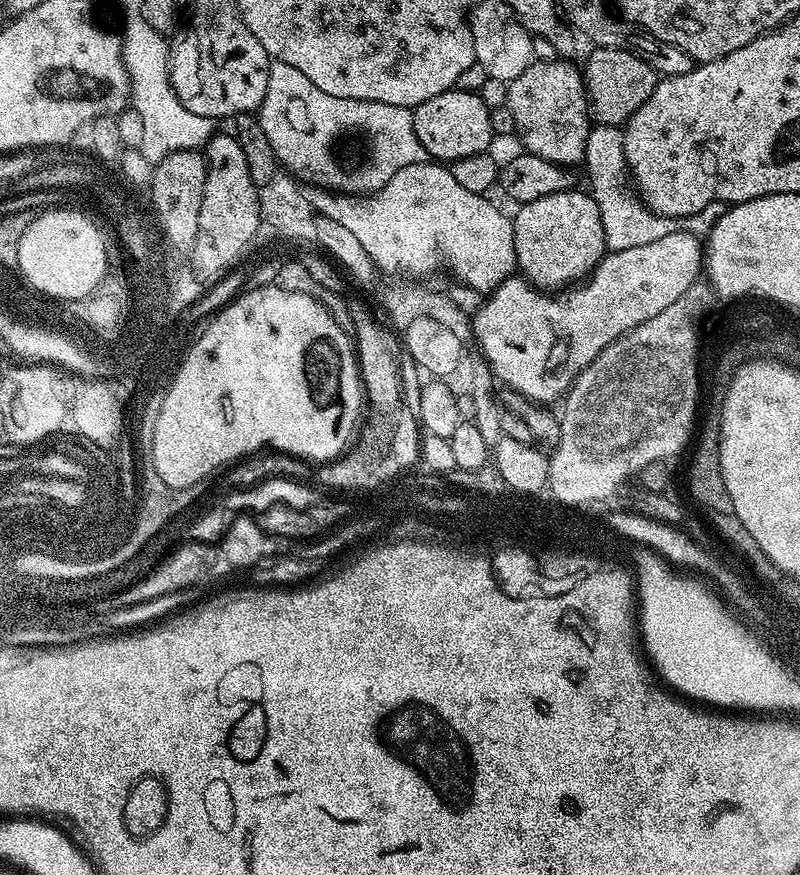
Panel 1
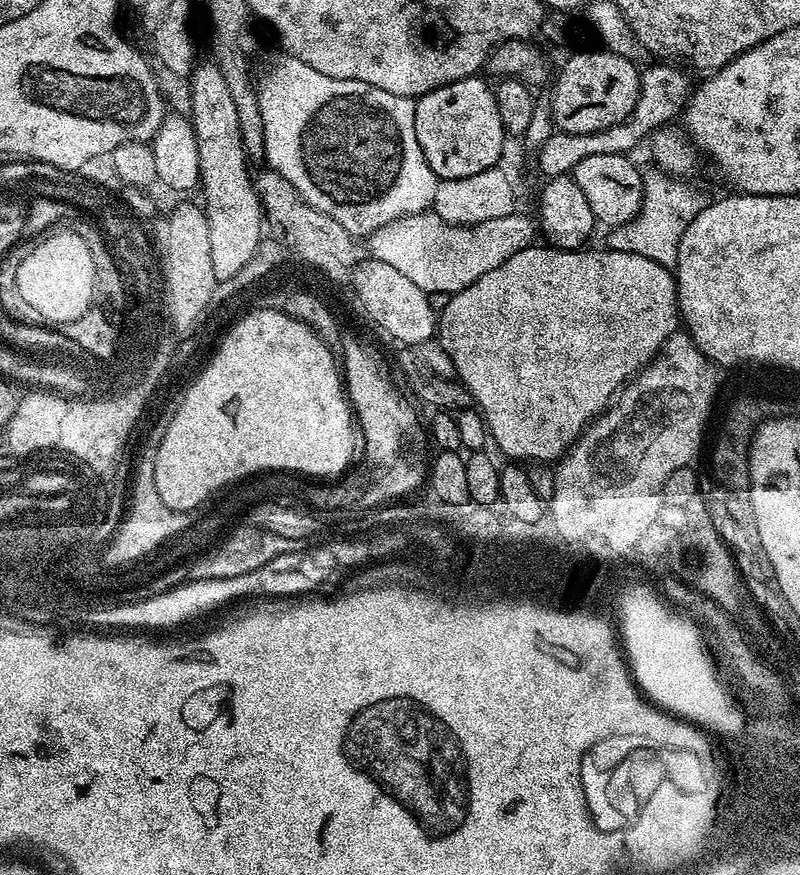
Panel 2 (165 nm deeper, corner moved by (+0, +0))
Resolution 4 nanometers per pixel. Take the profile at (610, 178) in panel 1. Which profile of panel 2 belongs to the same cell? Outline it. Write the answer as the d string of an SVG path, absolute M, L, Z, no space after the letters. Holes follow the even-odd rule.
M660 169L646 170L642 177L642 202L637 213L630 221L608 232L605 247L614 252L642 254L664 267L675 267L682 234L704 205L703 198L687 184L687 181L668 176Z

